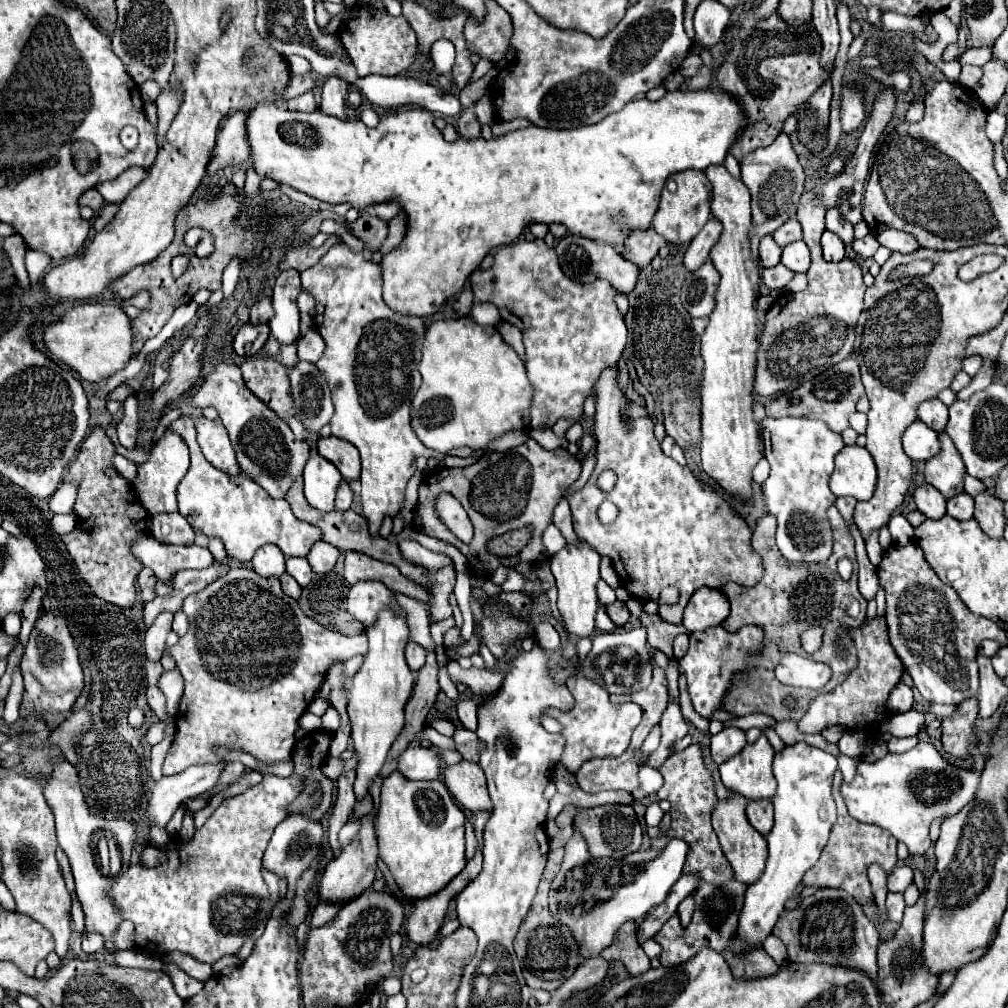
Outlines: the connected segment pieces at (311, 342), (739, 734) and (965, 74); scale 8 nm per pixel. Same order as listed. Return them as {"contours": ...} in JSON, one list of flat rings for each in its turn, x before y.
{"contours":[[[307,329,307,333,297,343,299,359,311,361,311,363,319,361,319,357,323,355,323,349,325,349,325,341,321,339,317,329]],[[725,727,721,733,711,737,711,755,715,763,723,763,745,747,745,731,739,727]],[[963,65,961,75,959,75,959,83,963,83,963,87,973,87,973,85,979,83,981,75,983,75,981,67,977,67,977,65]]]}

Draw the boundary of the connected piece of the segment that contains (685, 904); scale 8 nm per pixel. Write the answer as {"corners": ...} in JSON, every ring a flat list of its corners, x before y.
{"corners":[[687,897,685,901,681,901,677,913,679,913,679,917,681,917,683,927,687,927,687,923,691,921,691,915,693,915,693,897]]}

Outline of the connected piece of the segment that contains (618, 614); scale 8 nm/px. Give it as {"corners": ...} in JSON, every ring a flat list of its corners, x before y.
{"corners":[[615,601,613,605,607,605,607,613,609,613,609,617,613,619,613,623,617,627,623,627,631,617,631,613,629,613,629,609,623,601]]}

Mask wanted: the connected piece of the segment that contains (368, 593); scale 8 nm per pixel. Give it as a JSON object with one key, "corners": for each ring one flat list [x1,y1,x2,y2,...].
{"corners":[[359,581,347,595,347,611,369,627,381,609,397,609,395,595,379,581]]}

